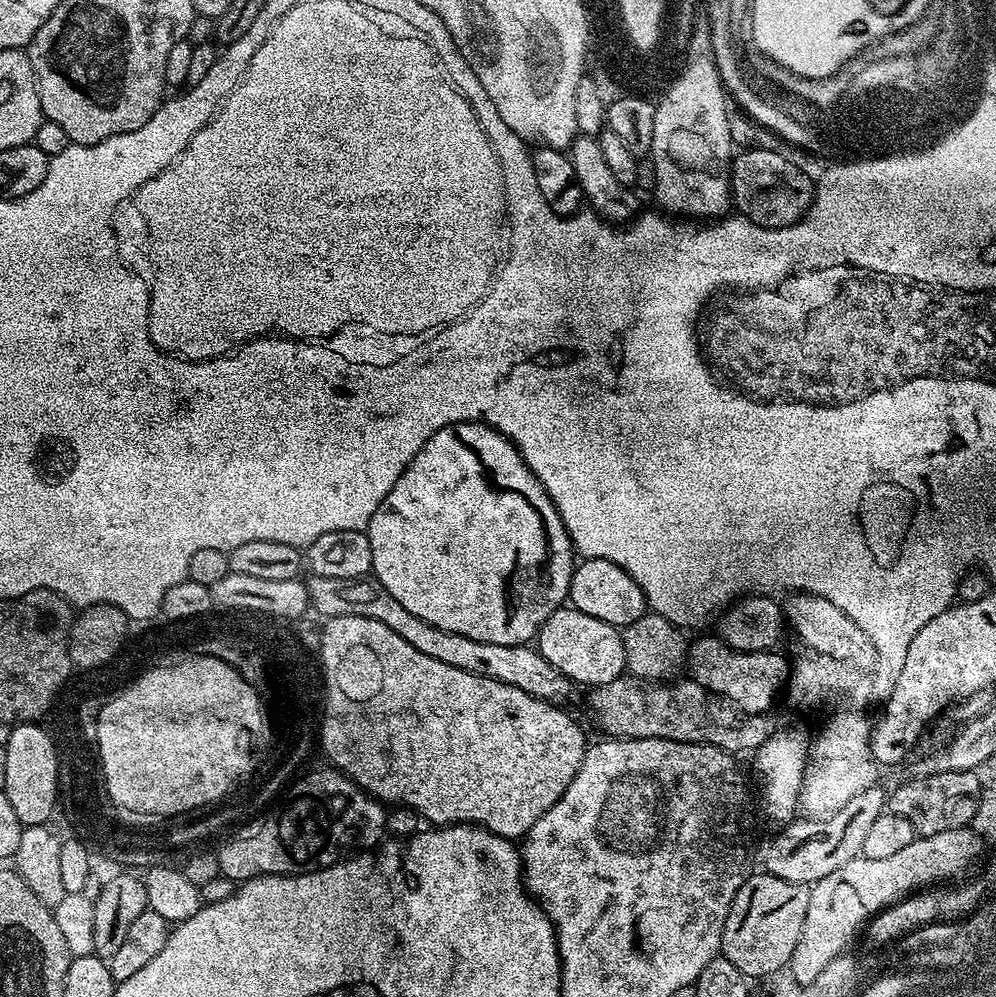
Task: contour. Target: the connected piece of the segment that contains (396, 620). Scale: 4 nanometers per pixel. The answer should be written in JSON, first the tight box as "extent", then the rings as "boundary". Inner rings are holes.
{"extent":[310,576,570,706],"boundary":[[[312,576],[312,588],[310,584],[310,604],[313,609],[317,608],[321,612],[321,617],[331,618],[334,616],[357,616],[358,618],[374,618],[382,622],[382,626],[390,626],[398,638],[406,638],[414,650],[422,650],[422,654],[430,658],[438,658],[438,662],[446,662],[446,666],[454,666],[457,670],[466,670],[466,674],[478,674],[482,678],[494,678],[498,682],[506,682],[510,686],[518,686],[518,690],[526,690],[539,700],[546,700],[549,704],[557,706],[563,705],[564,699],[568,696],[570,681],[564,677],[546,658],[542,658],[535,647],[528,644],[515,644],[514,646],[498,646],[498,642],[474,642],[474,638],[466,638],[462,634],[454,634],[446,630],[438,630],[438,626],[430,626],[430,622],[422,622],[422,618],[417,618],[415,614],[410,614],[390,590],[386,590],[374,578],[322,578],[321,576]]]}

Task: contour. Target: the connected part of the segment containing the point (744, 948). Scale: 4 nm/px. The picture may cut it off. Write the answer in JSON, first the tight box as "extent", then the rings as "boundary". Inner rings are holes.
{"extent":[720,870,808,977],"boundary":[[[765,870],[749,875],[744,885],[734,894],[734,902],[730,906],[730,914],[726,914],[726,926],[722,930],[720,950],[723,959],[734,962],[743,976],[775,977],[777,972],[787,969],[790,958],[794,954],[794,946],[798,946],[798,938],[802,938],[802,922],[806,922],[806,906],[808,905],[808,888],[802,884],[783,881]]]}

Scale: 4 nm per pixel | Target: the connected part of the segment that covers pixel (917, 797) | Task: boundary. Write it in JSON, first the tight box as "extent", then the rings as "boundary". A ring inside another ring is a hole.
{"extent":[887,772,979,836],"boundary":[[[948,772],[929,777],[908,778],[905,784],[887,793],[887,811],[906,818],[917,836],[942,834],[946,830],[969,827],[979,811],[978,778],[972,772]]]}

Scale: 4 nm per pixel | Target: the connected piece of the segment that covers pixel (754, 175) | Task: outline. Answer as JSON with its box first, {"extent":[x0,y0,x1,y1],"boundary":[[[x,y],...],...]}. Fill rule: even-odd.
{"extent":[732,146,814,228],"boundary":[[[765,146],[743,149],[733,159],[732,200],[741,213],[763,228],[785,228],[803,218],[812,206],[814,184],[783,151],[771,152]]]}

